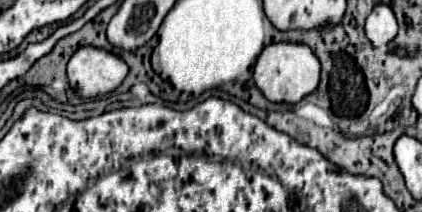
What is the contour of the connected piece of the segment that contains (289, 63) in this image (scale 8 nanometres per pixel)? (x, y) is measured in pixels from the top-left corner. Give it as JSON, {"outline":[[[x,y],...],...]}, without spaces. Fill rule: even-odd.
{"outline":[[[271,44],[259,54],[253,78],[255,78],[257,88],[263,92],[263,96],[269,102],[297,104],[305,96],[309,96],[311,92],[317,90],[319,74],[321,74],[321,64],[309,46],[305,46],[305,44]]]}

